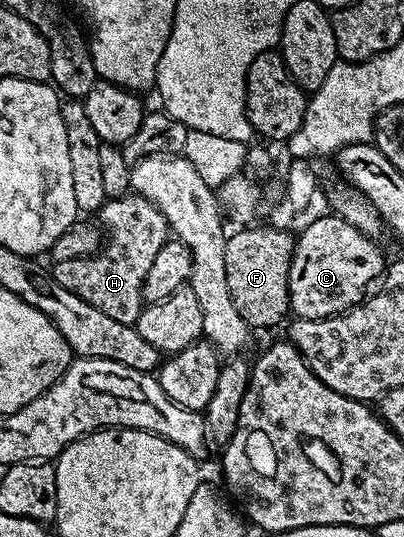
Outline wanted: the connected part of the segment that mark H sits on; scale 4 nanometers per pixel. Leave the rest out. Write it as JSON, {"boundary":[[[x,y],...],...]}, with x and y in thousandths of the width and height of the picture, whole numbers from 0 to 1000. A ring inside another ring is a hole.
{"boundary":[[[339,363],[265,372],[257,389],[260,395],[272,395],[262,412],[272,417],[272,426],[282,436],[275,441],[270,436],[267,447],[255,454],[250,466],[228,479],[191,479],[141,488],[131,495],[129,514],[139,527],[149,527],[149,534],[168,534],[168,542],[178,542],[178,549],[198,549],[198,557],[228,564],[228,572],[238,572],[248,579],[257,579],[257,587],[287,594],[287,601],[332,605],[356,574],[351,559],[356,520],[366,512],[366,503],[376,499],[376,488],[386,482],[396,460],[406,460],[406,453],[416,447],[411,402],[374,374]]]}

